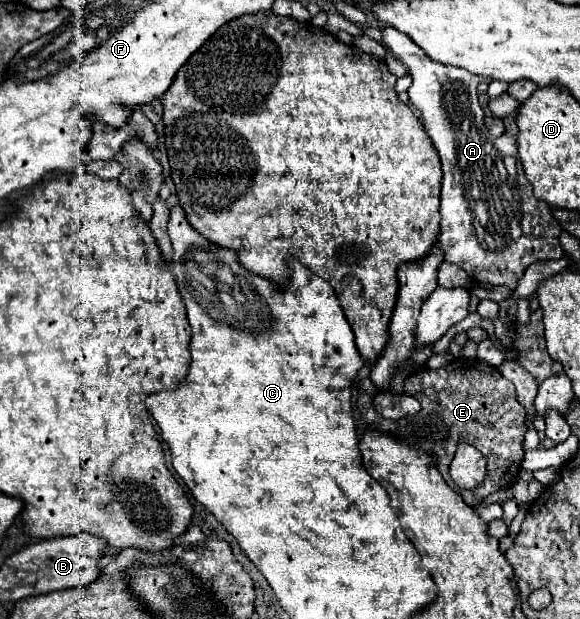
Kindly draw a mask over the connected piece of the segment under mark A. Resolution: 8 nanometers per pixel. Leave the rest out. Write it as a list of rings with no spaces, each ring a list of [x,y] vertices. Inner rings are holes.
[[[385,26],[381,34],[383,46],[405,64],[413,78],[407,90],[409,100],[421,112],[421,124],[443,164],[439,242],[445,260],[461,266],[477,282],[501,284],[515,290],[529,264],[563,256],[559,242],[561,224],[555,220],[551,208],[533,196],[517,158],[515,140],[507,134],[501,138],[489,134],[477,94],[479,76],[433,62],[409,36],[391,26]],[[505,156],[517,160],[515,176],[509,176],[503,164]],[[485,200],[497,200],[497,210],[491,204],[483,206]]]

